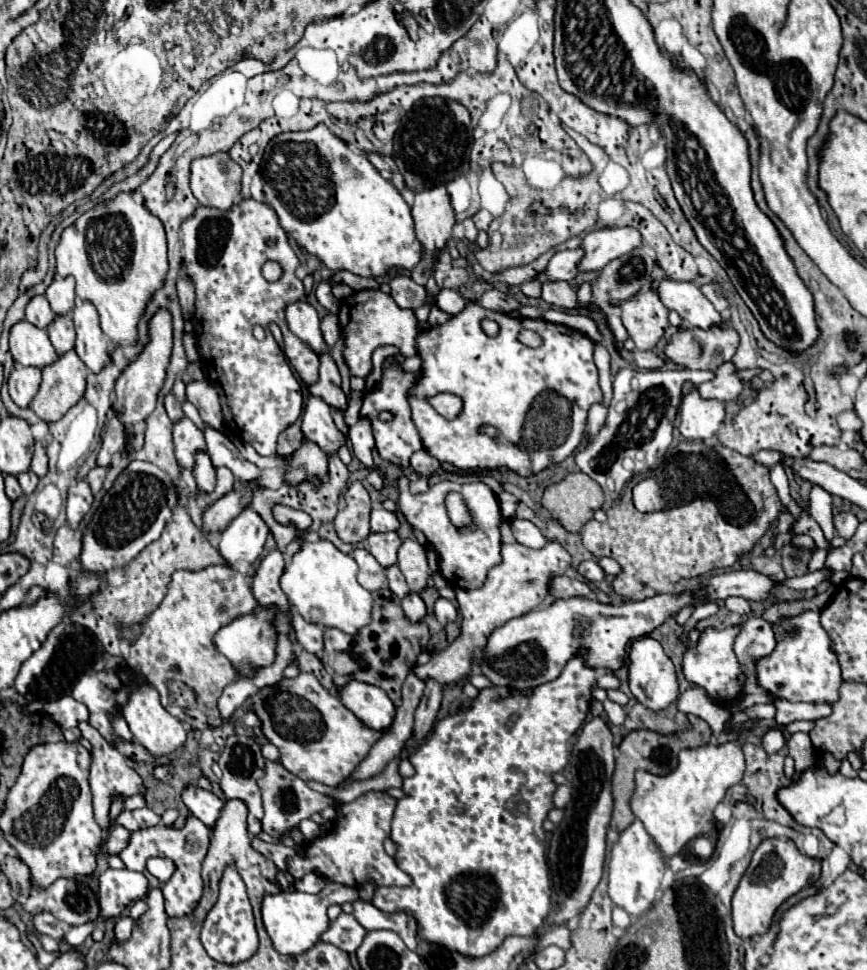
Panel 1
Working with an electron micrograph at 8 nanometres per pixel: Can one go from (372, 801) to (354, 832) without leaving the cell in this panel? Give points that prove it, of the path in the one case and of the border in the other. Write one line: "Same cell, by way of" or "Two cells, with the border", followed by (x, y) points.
Same cell, by way of (367, 817)

